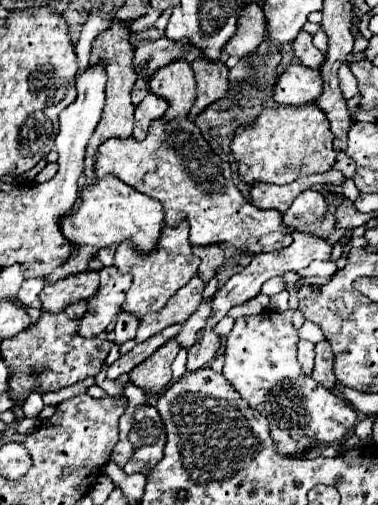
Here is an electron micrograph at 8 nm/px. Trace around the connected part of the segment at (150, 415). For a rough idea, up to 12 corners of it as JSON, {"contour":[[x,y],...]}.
{"contour":[[139,405],[125,473],[147,475],[163,457],[165,427],[155,407]]}

